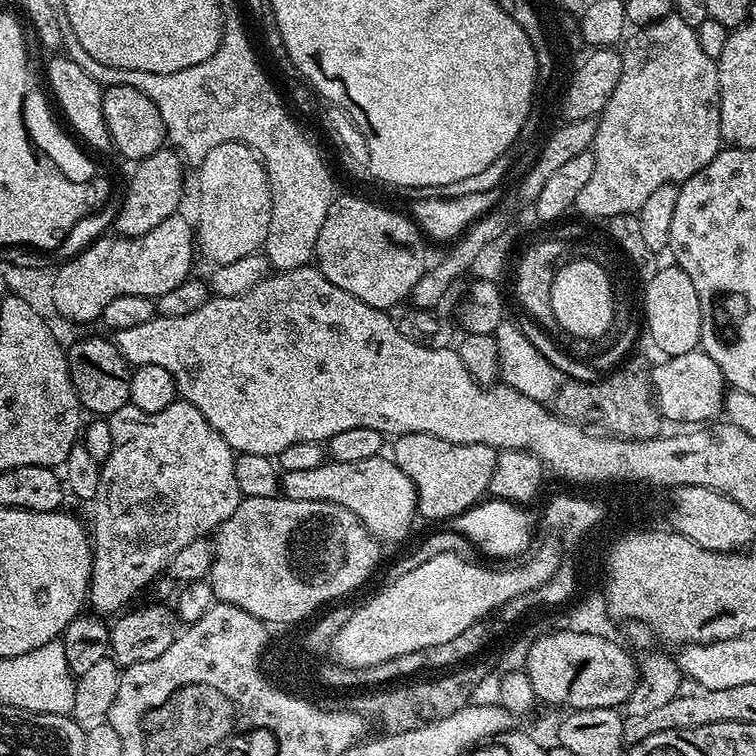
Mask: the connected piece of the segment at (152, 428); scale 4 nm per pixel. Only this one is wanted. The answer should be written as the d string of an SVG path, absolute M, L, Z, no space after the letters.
M179 398L166 406L166 410L157 412L143 412L130 402L107 417L107 422L112 445L110 458L100 465L97 496L91 505L90 539L94 555L87 598L90 608L92 604L91 611L104 618L123 613L133 603L131 600L159 572L167 569L169 560L182 546L190 546L190 542L215 533L220 524L238 510L242 499L238 478L234 478L236 456L232 447L202 418L202 410Z

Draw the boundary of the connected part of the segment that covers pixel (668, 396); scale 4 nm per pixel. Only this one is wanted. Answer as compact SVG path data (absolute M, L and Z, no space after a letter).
M697 350L690 354L669 356L661 361L657 368L651 369L652 390L656 406L665 421L677 420L680 426L700 426L715 421L723 413L726 381L714 358Z

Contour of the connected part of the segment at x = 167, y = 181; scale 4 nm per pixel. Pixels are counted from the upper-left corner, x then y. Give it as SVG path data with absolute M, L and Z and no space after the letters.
M165 146L139 161L132 178L126 188L124 198L121 199L119 213L114 222L113 229L119 236L141 237L149 230L154 230L166 218L179 211L184 190L184 163L177 155L175 149Z

